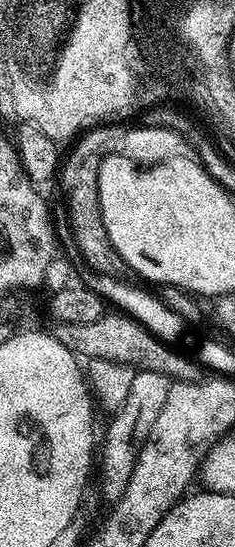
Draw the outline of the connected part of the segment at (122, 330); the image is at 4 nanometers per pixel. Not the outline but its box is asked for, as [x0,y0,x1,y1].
[52,311,199,380]

